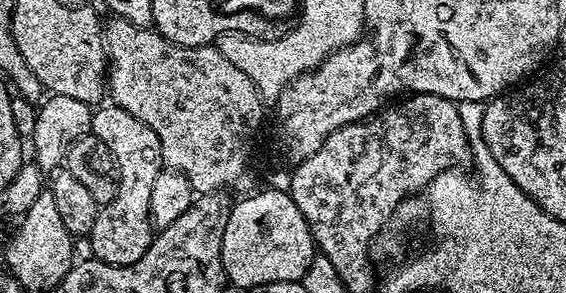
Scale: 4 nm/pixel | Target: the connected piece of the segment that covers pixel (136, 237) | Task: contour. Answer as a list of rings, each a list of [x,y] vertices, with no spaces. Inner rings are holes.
[[[114,104],[100,105],[92,113],[91,134],[110,148],[119,179],[117,196],[98,211],[89,235],[94,261],[110,266],[137,264],[151,247],[153,237],[149,196],[160,170],[164,169],[161,140],[157,140],[157,132],[153,132],[149,124],[141,124],[137,116]]]

